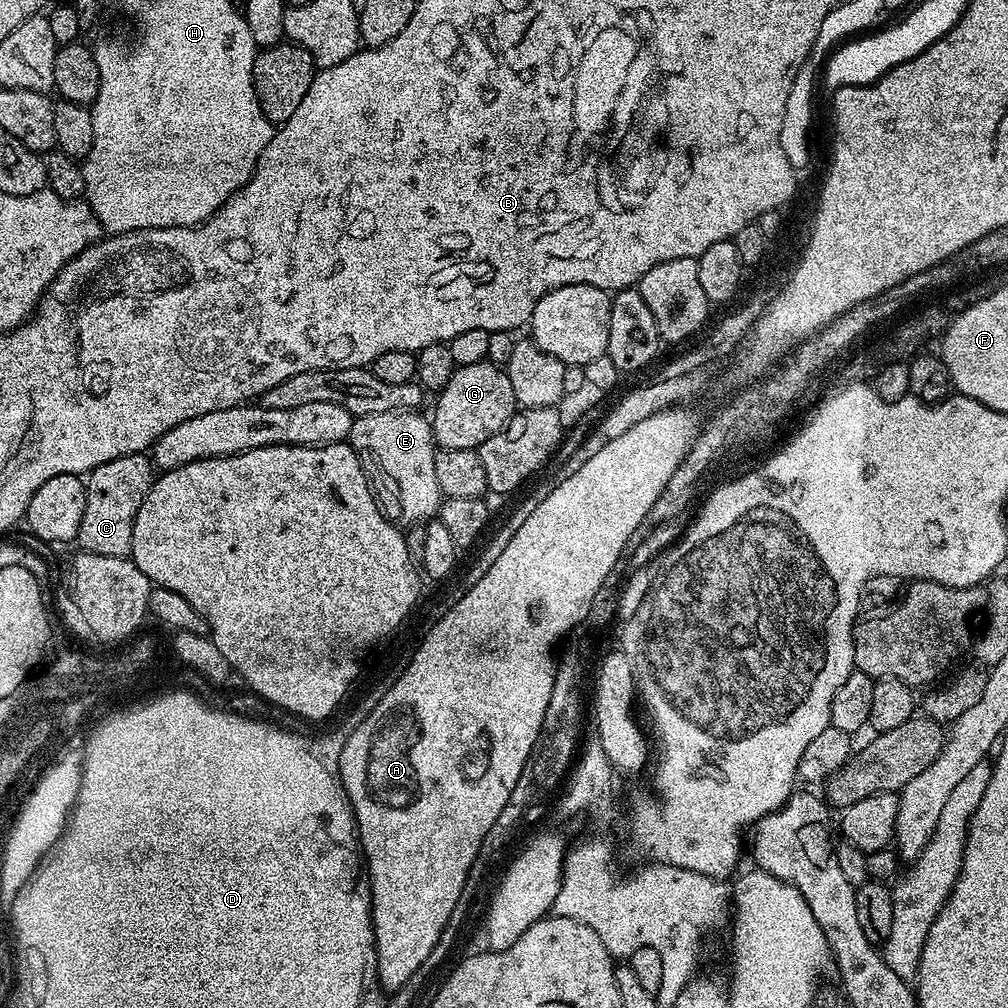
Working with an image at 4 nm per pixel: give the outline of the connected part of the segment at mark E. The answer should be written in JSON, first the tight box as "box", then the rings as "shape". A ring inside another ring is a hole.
{"box":[348,410,442,524],"shape":[[[406,410],[355,417],[348,439],[356,451],[368,450],[392,480],[400,498],[402,516],[408,524],[422,524],[433,519],[442,503],[434,471],[438,448],[433,438],[431,421],[425,417],[423,419],[420,414]]]}

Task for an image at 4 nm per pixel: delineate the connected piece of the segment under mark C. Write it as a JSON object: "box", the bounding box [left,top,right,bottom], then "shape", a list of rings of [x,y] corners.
{"box":[77,452,154,556],"shape":[[[135,452],[102,462],[94,471],[87,473],[86,510],[82,510],[82,526],[78,526],[77,545],[90,554],[128,556],[134,538],[134,518],[146,498],[154,479],[154,461],[151,455]]]}

